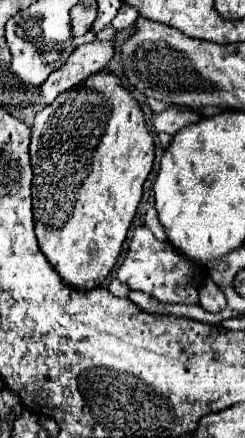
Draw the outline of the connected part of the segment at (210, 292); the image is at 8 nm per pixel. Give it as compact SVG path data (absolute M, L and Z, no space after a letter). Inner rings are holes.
M207 278L199 290L199 304L207 312L219 312L225 308L225 294L221 294L221 288L211 282L211 278Z

